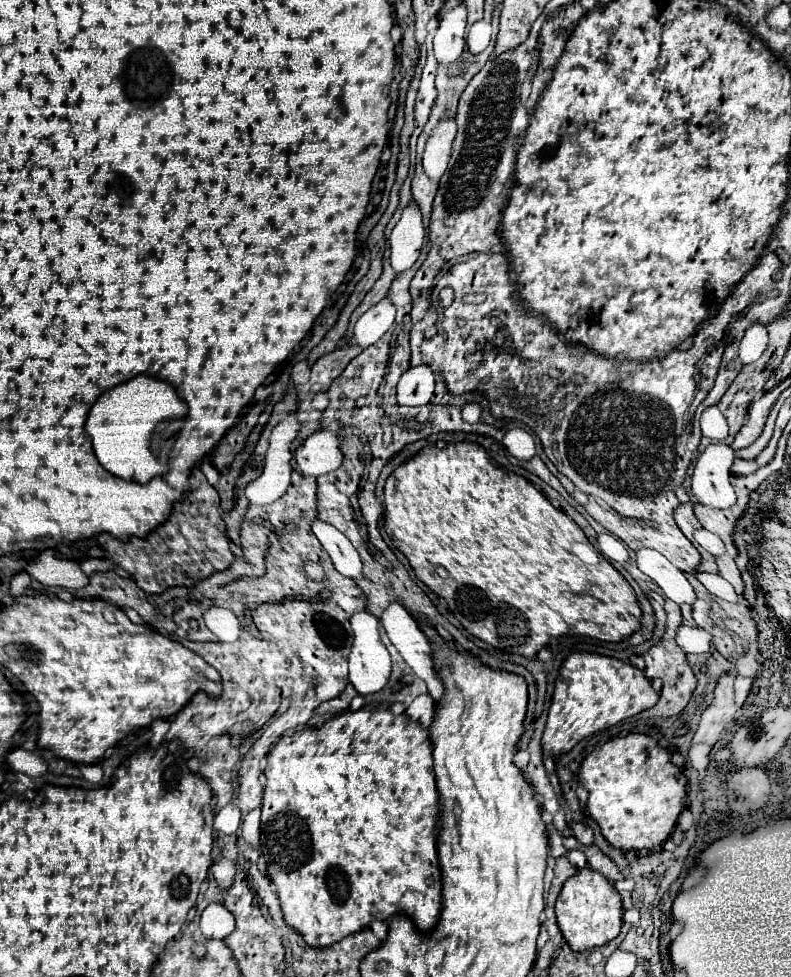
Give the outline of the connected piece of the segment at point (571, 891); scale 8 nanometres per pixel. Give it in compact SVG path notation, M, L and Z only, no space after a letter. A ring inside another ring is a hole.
M583 868L563 884L563 888L557 896L555 916L557 916L557 924L559 924L565 940L573 952L585 952L591 948L599 948L599 946L611 942L621 932L621 924L623 924L621 896L609 884L609 880L603 878L603 874Z

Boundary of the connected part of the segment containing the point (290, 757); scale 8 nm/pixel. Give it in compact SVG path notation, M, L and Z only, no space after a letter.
M361 708L357 712L341 712L325 722L323 728L315 730L305 726L303 730L295 732L293 736L283 736L277 746L267 756L265 768L265 796L263 796L263 814L261 814L261 854L267 860L269 878L277 886L279 904L283 910L283 918L287 926L297 930L313 948L327 948L349 934L357 934L357 930L367 928L373 920L389 920L391 916L407 916L419 932L429 932L439 922L441 912L441 870L437 858L437 828L441 818L439 806L439 792L435 786L433 774L433 744L429 732L419 724L409 720L405 714L395 716L389 708Z

